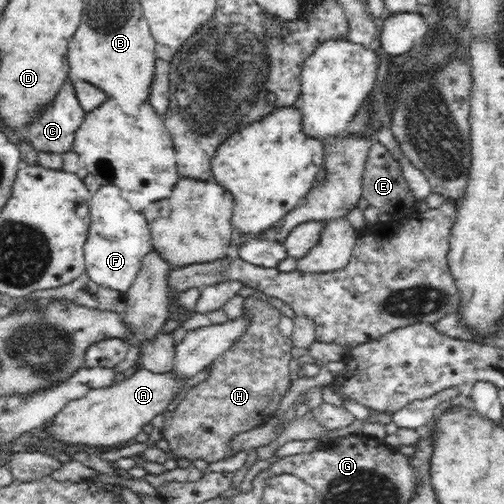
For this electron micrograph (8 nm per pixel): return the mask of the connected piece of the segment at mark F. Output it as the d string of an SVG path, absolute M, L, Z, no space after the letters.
M101 186L92 194L91 201L87 203L91 230L84 244L85 273L96 284L125 293L139 276L143 259L153 250L151 229L142 211L136 212L126 206L127 201L117 187Z

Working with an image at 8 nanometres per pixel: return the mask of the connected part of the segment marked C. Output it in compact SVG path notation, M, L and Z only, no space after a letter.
M66 78L64 84L56 92L56 96L36 116L25 130L28 131L33 148L42 152L62 154L72 150L76 129L81 125L87 113L80 105L74 88L74 79Z

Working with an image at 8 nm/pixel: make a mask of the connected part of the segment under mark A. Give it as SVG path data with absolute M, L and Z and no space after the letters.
M136 367L120 378L114 386L89 390L86 396L71 400L53 418L52 422L42 430L44 438L66 446L92 446L92 448L116 448L128 440L135 438L146 424L150 423L157 414L165 414L166 408L186 380L177 380L173 372L158 374L143 367Z

